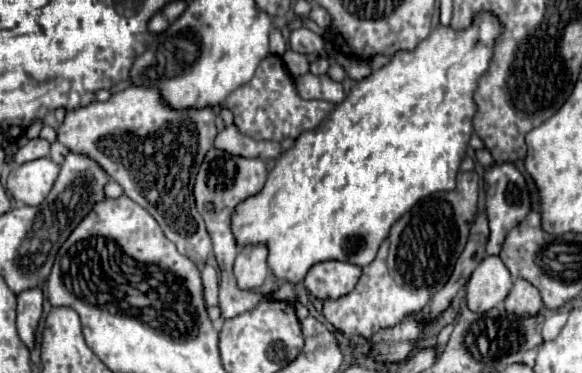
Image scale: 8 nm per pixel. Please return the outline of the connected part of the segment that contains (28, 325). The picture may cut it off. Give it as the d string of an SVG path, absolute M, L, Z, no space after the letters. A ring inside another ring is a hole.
M32 288L28 292L18 294L18 334L20 340L32 348L34 346L34 330L42 316L42 290Z

